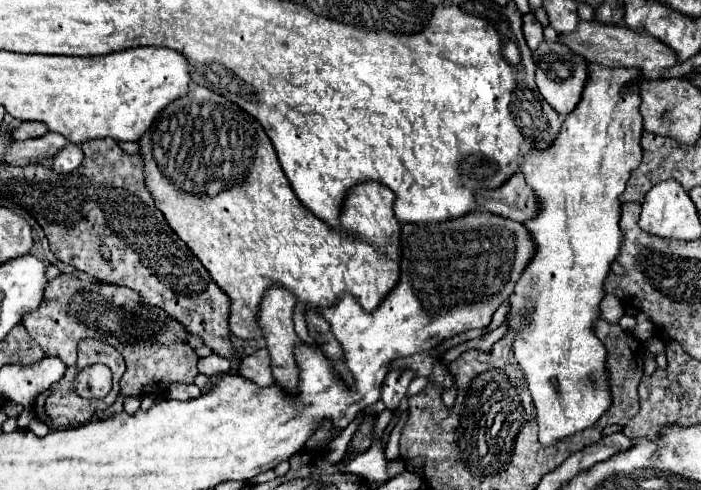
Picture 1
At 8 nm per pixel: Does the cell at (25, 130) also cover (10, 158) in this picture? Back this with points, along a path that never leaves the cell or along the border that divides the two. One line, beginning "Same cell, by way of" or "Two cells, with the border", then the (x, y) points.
Two cells, with the border (14, 141), (25, 141), (28, 139), (40, 138), (50, 131)

